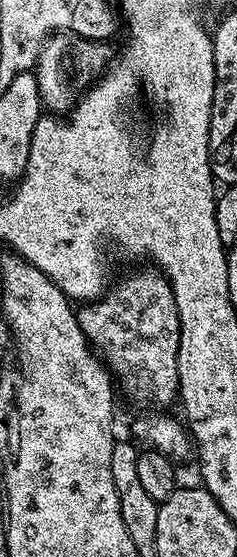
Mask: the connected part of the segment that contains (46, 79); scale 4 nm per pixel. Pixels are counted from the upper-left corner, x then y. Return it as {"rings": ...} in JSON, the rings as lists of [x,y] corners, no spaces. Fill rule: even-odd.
{"rings":[[[68,32],[52,35],[37,56],[35,73],[42,107],[49,112],[68,112],[82,94],[105,73],[110,65],[109,50],[104,41],[79,38]]]}

